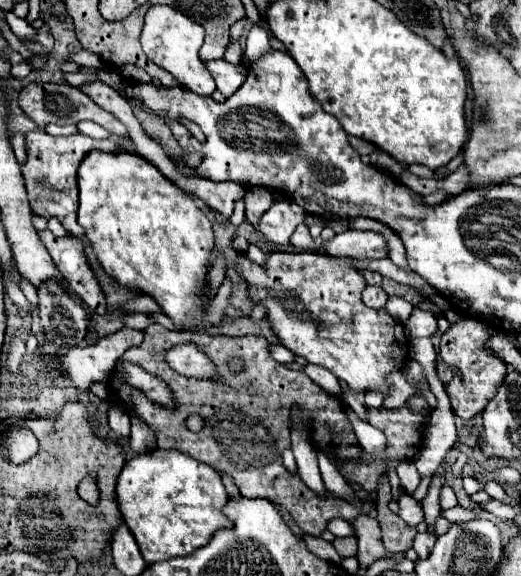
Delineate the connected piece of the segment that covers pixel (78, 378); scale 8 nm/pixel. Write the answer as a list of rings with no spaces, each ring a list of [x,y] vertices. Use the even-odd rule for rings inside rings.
[[[122,327],[120,331],[100,339],[96,345],[88,345],[84,349],[66,347],[62,353],[62,367],[80,391],[88,391],[90,383],[106,381],[120,355],[132,345],[140,345],[142,339],[144,331]]]

